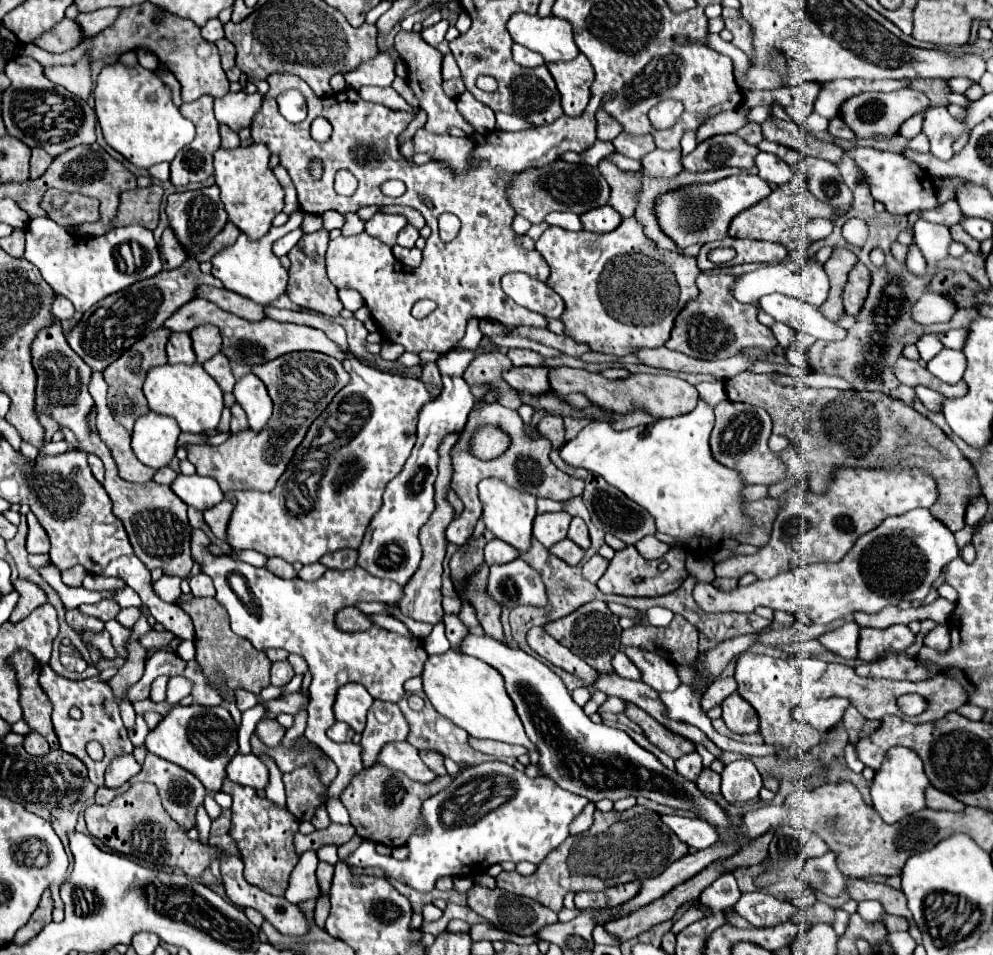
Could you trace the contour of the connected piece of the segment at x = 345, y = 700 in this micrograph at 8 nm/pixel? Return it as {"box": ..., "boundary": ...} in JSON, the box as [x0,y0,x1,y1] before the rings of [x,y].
{"box":[334,684,374,732],"boundary":[[[348,684],[342,686],[336,692],[336,702],[334,702],[334,716],[340,722],[346,722],[354,732],[362,732],[366,726],[366,714],[368,708],[372,706],[374,698],[364,690],[360,684]]]}

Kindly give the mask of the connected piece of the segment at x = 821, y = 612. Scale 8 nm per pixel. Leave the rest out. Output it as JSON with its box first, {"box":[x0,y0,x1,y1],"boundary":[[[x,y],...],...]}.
{"box":[693,508,960,624],"boundary":[[[916,508],[908,514],[886,518],[876,530],[858,538],[840,562],[794,568],[770,580],[736,586],[730,592],[718,590],[711,583],[697,583],[693,598],[705,612],[754,612],[758,606],[768,606],[790,614],[802,610],[814,624],[830,624],[858,610],[872,614],[902,600],[924,600],[942,568],[956,556],[960,556],[960,550],[954,534],[938,522],[930,510]]]}

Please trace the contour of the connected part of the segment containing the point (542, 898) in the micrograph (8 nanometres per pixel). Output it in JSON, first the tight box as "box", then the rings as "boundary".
{"box":[496,804,688,912],"boundary":[[[640,804],[626,812],[596,812],[590,830],[578,836],[568,836],[552,854],[538,864],[538,870],[530,876],[518,872],[500,872],[496,882],[500,890],[532,898],[546,908],[560,912],[562,900],[568,890],[572,892],[600,892],[614,884],[626,884],[634,880],[646,880],[662,874],[672,862],[688,854],[688,846],[672,834],[672,830],[660,820],[660,814]]]}

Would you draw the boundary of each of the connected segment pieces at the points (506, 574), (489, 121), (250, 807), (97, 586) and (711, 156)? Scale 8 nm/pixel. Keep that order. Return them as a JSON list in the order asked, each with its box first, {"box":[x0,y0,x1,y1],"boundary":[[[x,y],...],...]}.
[{"box":[488,558,544,608],"boundary":[[[520,558],[508,564],[496,564],[490,568],[488,596],[504,608],[514,608],[520,604],[544,606],[544,584],[540,582],[540,574],[532,570]]]},{"box":[458,92,496,132],"boundary":[[[464,92],[458,100],[458,110],[468,118],[468,122],[476,128],[476,132],[492,132],[496,126],[494,120],[494,112],[484,106],[482,102],[478,102],[472,94]]]},{"box":[222,780,300,896],"boundary":[[[224,780],[222,792],[232,794],[232,828],[230,836],[240,848],[244,860],[244,878],[248,884],[262,888],[272,896],[284,896],[288,888],[288,878],[294,866],[298,864],[300,856],[294,848],[294,834],[298,832],[298,820],[268,798],[258,798],[254,788],[236,784],[232,780]]]},{"box":[82,574,124,590],"boundary":[[[90,574],[84,578],[82,586],[88,590],[114,590],[114,588],[122,588],[124,584],[116,578],[100,578],[96,574]]]},{"box":[682,134,760,172],"boundary":[[[718,134],[700,142],[696,150],[682,158],[682,164],[690,172],[706,172],[726,166],[748,170],[754,166],[754,158],[758,152],[760,150],[756,146],[746,144],[736,134]]]}]

